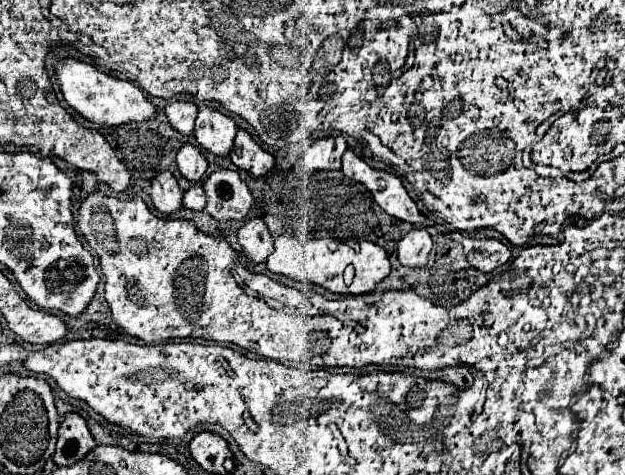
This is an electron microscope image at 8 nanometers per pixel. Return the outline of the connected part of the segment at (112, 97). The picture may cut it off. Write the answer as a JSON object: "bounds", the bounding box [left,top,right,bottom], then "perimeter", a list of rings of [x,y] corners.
{"bounds":[56,59,156,127],"perimeter":[[[60,59],[56,63],[56,75],[62,85],[66,103],[92,123],[118,127],[122,123],[142,123],[142,121],[156,119],[156,107],[144,97],[140,87],[136,87],[134,83],[114,79],[106,73],[100,73],[92,65],[80,63],[76,59]]]}

